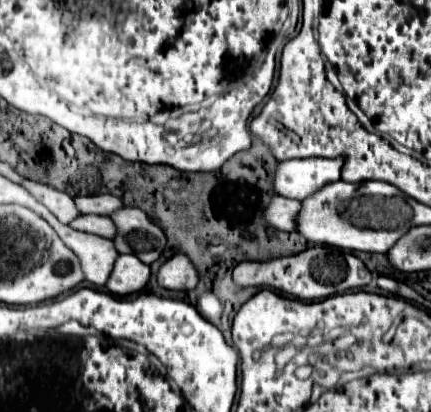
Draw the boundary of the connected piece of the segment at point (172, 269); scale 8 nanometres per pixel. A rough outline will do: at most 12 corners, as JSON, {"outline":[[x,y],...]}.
{"outline":[[185,253],[159,269],[165,289],[191,291],[199,271]]}

